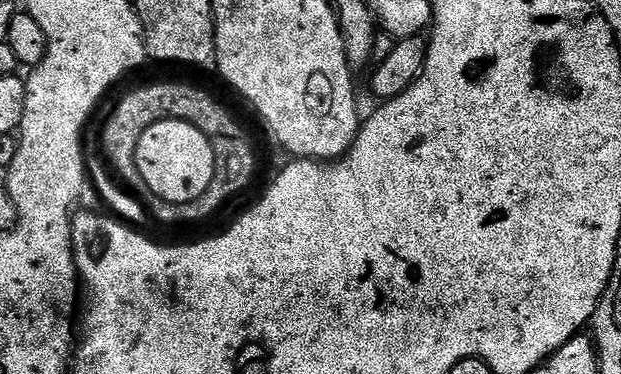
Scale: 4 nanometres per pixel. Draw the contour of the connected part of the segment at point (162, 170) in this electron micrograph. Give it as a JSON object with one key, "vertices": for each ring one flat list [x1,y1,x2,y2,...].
{"vertices":[[159,121,138,139,136,162,146,187,166,203,189,205,200,201,202,191,214,179,213,138,207,137,198,127,185,121]]}

